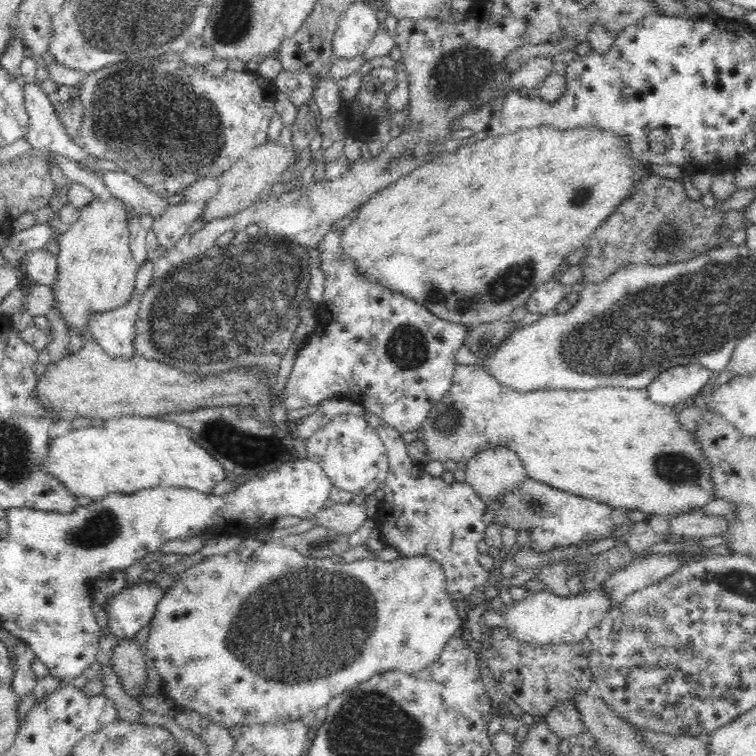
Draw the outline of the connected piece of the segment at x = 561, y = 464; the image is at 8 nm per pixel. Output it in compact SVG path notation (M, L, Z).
M482 361L474 364L457 364L453 374L453 381L450 390L441 398L441 401L433 404L433 410L428 415L424 428L417 430L420 432L420 440L424 441L426 445L426 455L430 461L445 461L452 460L456 463L468 463L476 454L483 452L483 450L490 450L495 447L506 447L518 455L526 475L538 482L546 482L548 486L554 486L558 490L566 490L566 493L577 495L581 498L588 498L596 500L600 503L609 505L612 508L629 510L638 510L646 513L649 516L653 515L682 515L694 513L695 510L701 510L712 500L714 497L714 487L712 482L712 467L708 463L708 459L704 457L704 453L700 451L700 445L694 437L693 431L686 431L682 429L677 419L678 414L672 411L670 406L662 406L656 402L652 402L647 395L645 389L622 389L618 387L602 387L590 392L582 392L582 390L554 390L550 392L548 389L540 389L540 392L527 392L520 393L514 389L510 389L496 377L492 376L486 365Z

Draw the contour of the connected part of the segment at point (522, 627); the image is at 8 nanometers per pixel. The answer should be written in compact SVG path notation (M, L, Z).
M600 586L591 587L578 595L568 597L544 591L531 591L522 600L507 606L504 625L510 636L519 642L527 642L534 646L578 642L587 638L587 632L592 630L610 609L612 609L611 602Z

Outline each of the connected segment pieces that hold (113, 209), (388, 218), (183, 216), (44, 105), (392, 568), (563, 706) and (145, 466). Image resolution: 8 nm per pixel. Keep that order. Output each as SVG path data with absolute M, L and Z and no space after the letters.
M115 197L110 200L94 198L80 211L78 220L64 228L57 243L58 274L52 291L69 334L75 330L85 342L93 338L88 327L90 314L108 312L126 304L133 293L140 266L129 247L130 231L124 202Z
M536 126L502 136L486 137L471 145L457 147L453 152L447 152L429 163L422 164L394 184L375 192L364 204L356 208L356 218L342 228L344 232L342 232L339 252L343 254L341 258L349 258L363 276L373 278L380 286L399 292L406 298L425 306L442 320L469 326L507 319L516 308L525 304L534 290L554 278L554 272L558 270L562 260L586 244L588 238L594 234L594 230L598 230L597 228L602 226L622 200L633 193L635 182L645 178L646 165L645 161L644 164L637 164L633 158L629 158L629 146L625 138L620 138L609 130L597 128L558 130L553 126Z
M180 202L168 207L164 214L153 219L152 229L159 246L168 249L176 245L187 233L187 228L201 215L206 202Z
M21 80L21 83L29 118L26 136L28 142L36 150L46 149L60 154L84 168L82 162L87 160L90 154L82 144L73 141L67 134L50 98L39 84L29 84L25 80Z
M250 536L243 538L238 548L228 554L204 557L196 566L178 574L174 585L164 590L165 595L156 605L154 616L142 640L146 656L153 660L156 677L162 680L162 694L172 698L177 711L196 711L200 717L206 717L211 723L221 723L228 729L242 724L264 724L279 719L302 720L303 717L324 710L335 696L370 680L374 675L384 674L390 670L412 674L436 662L445 644L448 644L458 632L463 621L458 614L461 606L452 604L446 584L444 570L428 556L400 556L392 562L365 558L348 564L332 558L307 557L294 548L282 546L277 540L260 541Z
M572 700L559 702L543 719L550 730L562 739L580 735L585 729L585 722L580 719L580 713Z
M123 415L112 418L100 427L72 429L65 436L58 436L50 442L48 458L42 462L44 471L60 481L74 497L86 497L99 502L110 494L135 494L140 490L155 486L177 487L178 489L196 490L211 493L216 484L228 477L226 469L212 458L204 448L194 443L190 431L176 422L168 422L155 417L136 417Z

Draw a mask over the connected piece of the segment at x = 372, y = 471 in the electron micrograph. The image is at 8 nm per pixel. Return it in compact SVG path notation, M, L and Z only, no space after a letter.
M357 414L332 417L326 426L308 438L306 449L307 459L322 467L333 486L359 497L372 495L388 476L390 463L378 432L369 426L365 417Z

